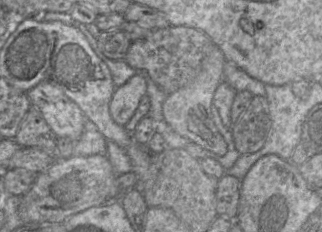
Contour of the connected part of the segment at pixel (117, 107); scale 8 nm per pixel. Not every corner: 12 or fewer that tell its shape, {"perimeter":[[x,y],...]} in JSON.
{"perimeter":[[140,75],[116,88],[109,110],[125,126],[135,114],[147,81]]}

